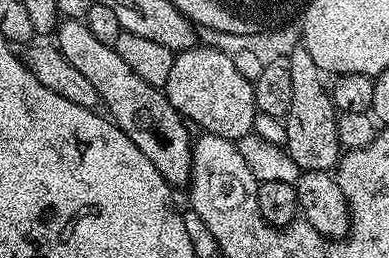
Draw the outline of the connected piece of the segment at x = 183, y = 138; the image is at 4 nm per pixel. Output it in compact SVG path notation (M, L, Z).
M61 20L54 33L54 44L70 67L75 67L89 83L94 83L103 108L108 108L107 116L116 122L130 143L134 143L134 147L138 147L138 151L158 167L168 184L187 186L192 176L194 137L188 134L189 126L163 92L146 83L146 79L138 79L113 46L94 39L94 31L90 31L83 20Z

